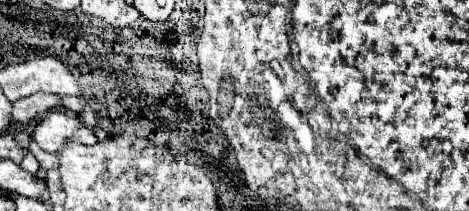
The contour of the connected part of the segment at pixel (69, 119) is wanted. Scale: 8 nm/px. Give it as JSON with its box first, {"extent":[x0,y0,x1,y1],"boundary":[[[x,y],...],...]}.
{"extent":[33,112,97,154],"boundary":[[[51,112],[47,118],[43,118],[33,130],[33,140],[41,150],[51,154],[57,154],[65,140],[79,140],[83,144],[97,142],[95,134],[89,128],[65,112]]]}

